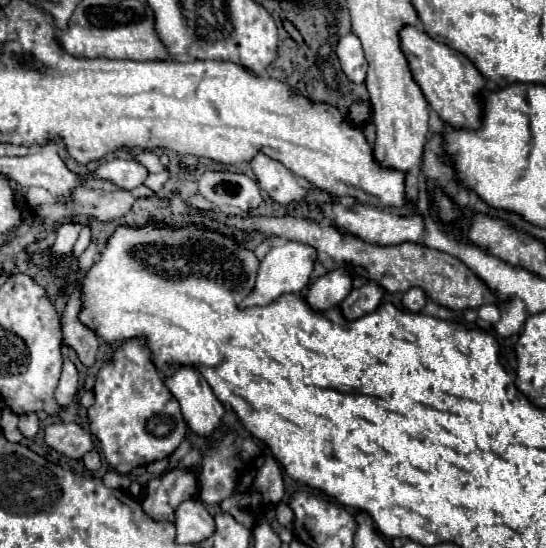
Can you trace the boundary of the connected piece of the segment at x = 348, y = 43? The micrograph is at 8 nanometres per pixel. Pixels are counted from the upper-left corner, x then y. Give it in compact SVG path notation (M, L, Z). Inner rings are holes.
M346 34L336 42L334 54L340 62L342 72L356 84L362 84L366 80L366 70L368 70L368 62L364 58L362 52L362 44L358 40L356 34Z

